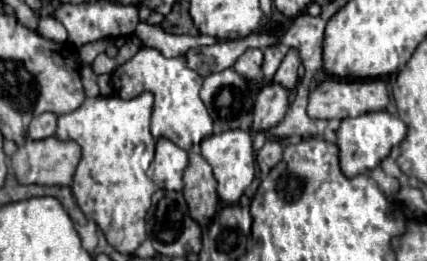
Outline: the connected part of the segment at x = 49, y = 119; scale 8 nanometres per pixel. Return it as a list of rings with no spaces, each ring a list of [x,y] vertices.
[[[46,112],[46,114],[40,114],[36,116],[32,122],[30,122],[30,138],[32,140],[42,140],[42,138],[48,138],[48,136],[54,136],[56,132],[56,122],[58,122],[58,116],[52,114],[52,112]]]

